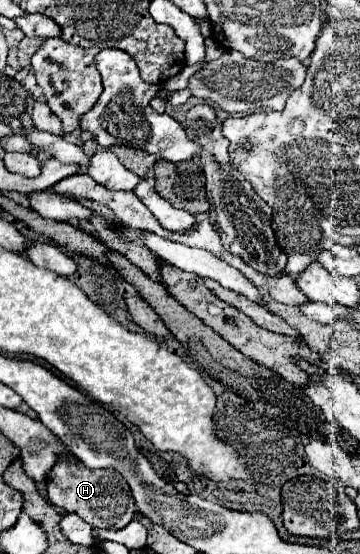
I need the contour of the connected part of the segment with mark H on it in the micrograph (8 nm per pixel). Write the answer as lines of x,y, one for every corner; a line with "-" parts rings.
61,457
53,469
47,473
47,491
49,501
55,507
61,507
65,513
77,513
85,523
93,529
123,529
127,527
135,513
135,499
131,495
131,489
127,481
117,473
115,469
89,469
75,457
67,461
67,457

